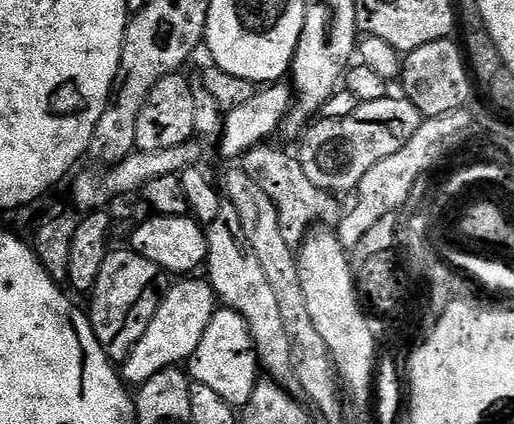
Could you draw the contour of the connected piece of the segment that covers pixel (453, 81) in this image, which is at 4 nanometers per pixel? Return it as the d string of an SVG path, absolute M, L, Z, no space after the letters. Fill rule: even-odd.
M454 37L433 40L429 44L421 44L421 48L406 51L403 58L401 83L403 82L402 97L408 98L423 114L424 118L436 118L452 114L454 110L464 109L471 98L471 82L473 75L467 65L465 51Z

